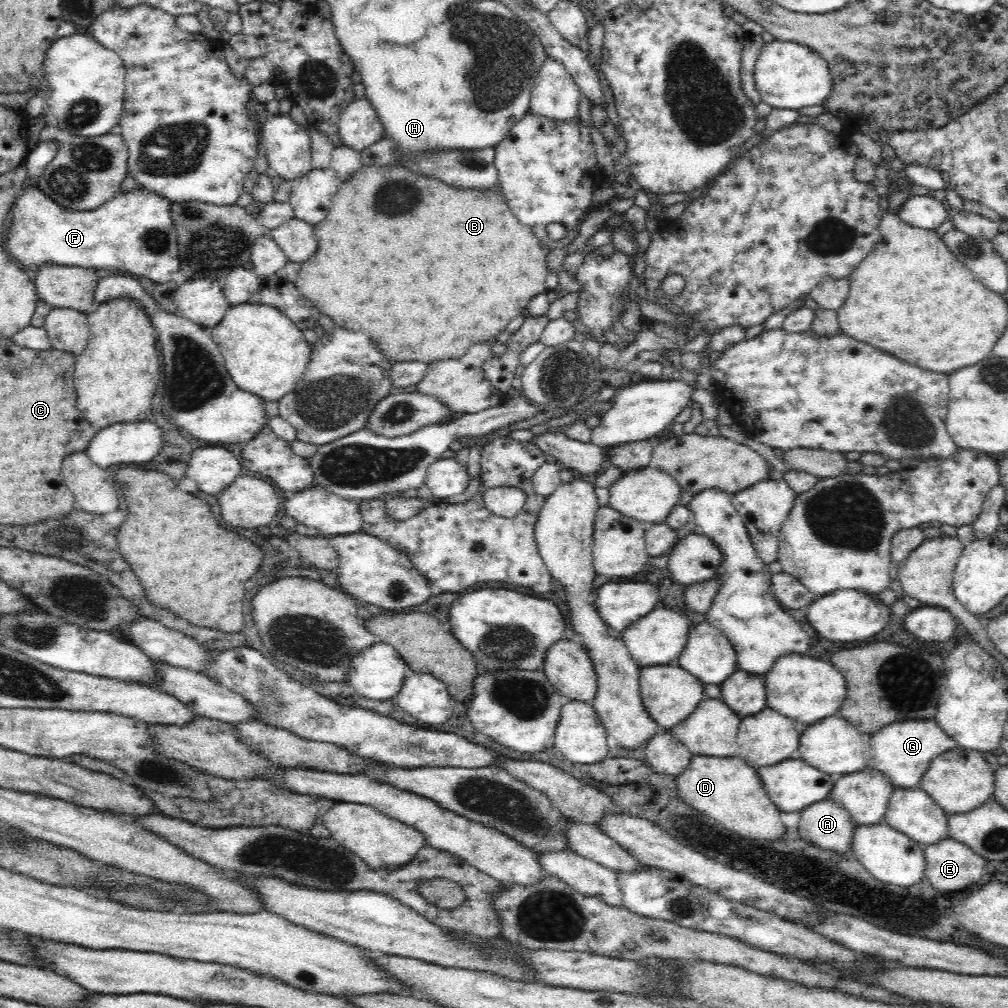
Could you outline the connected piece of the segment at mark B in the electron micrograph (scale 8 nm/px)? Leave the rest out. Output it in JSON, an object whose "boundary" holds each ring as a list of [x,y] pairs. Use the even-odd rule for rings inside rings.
{"boundary":[[[362,165],[350,180],[342,182],[338,194],[333,196],[330,216],[326,216],[318,226],[314,225],[314,236],[318,240],[316,254],[302,264],[298,270],[295,288],[307,301],[312,302],[320,314],[326,314],[332,318],[332,322],[340,328],[368,330],[368,338],[378,346],[378,350],[388,356],[394,362],[420,362],[431,363],[441,361],[442,358],[459,359],[473,344],[490,341],[506,331],[508,323],[516,316],[522,315],[526,304],[536,296],[545,293],[546,280],[546,256],[548,249],[540,246],[538,239],[530,228],[518,226],[518,219],[510,214],[510,207],[504,201],[502,192],[474,190],[456,190],[441,180],[432,177],[424,177],[408,170],[404,166],[366,166]],[[386,218],[396,228],[398,234],[386,234]]]}

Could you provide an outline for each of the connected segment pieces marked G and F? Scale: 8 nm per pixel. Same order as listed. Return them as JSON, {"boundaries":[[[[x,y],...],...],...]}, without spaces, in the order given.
{"boundaries":[[[[934,720],[896,722],[871,734],[872,738],[867,738],[870,740],[870,750],[872,750],[872,760],[868,765],[885,774],[895,788],[918,786],[936,754],[942,754],[956,746],[956,742],[944,730],[940,730],[940,726]]],[[[27,183],[16,194],[5,220],[4,250],[30,274],[42,265],[58,265],[144,274],[156,282],[178,278],[180,259],[170,201],[140,186],[119,192],[94,210],[68,210],[44,194],[35,183]]]]}

